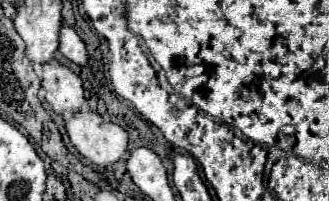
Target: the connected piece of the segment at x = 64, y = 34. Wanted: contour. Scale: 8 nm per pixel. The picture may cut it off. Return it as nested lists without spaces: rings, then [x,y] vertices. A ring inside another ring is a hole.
[[[66,25],[60,31],[60,47],[58,49],[72,63],[76,63],[80,67],[88,65],[88,49],[86,49],[86,43],[78,37],[78,33],[74,29],[70,29]]]

